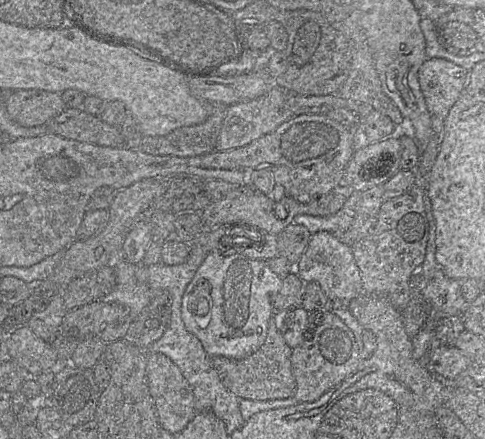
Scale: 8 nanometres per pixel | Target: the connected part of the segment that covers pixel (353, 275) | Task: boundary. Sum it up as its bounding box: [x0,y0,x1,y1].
[294,231,362,302]

